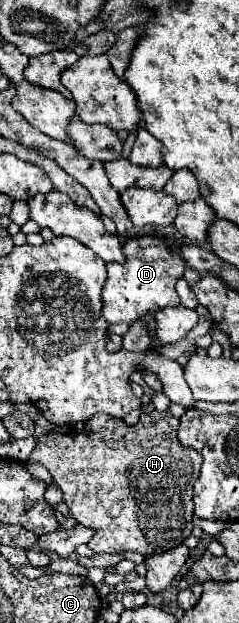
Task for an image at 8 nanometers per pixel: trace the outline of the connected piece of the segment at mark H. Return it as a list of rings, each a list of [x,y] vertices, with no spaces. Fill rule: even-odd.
[[[97,413],[87,421],[89,433],[43,433],[37,437],[37,445],[29,455],[29,463],[41,463],[47,467],[55,483],[65,493],[65,503],[73,517],[79,523],[95,529],[95,537],[87,543],[95,553],[137,551],[145,557],[153,553],[165,553],[181,545],[183,539],[191,535],[191,497],[201,469],[199,453],[195,453],[195,449],[185,449],[177,441],[177,427],[179,419],[171,413],[143,413],[137,425],[127,425],[121,419]]]

